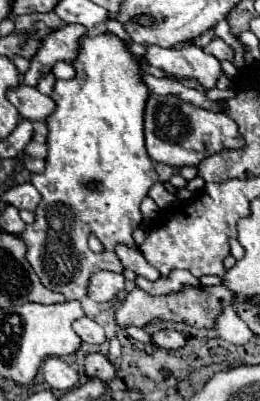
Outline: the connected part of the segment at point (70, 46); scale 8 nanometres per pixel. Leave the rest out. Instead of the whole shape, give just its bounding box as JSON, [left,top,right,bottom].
[24,24,86,86]

